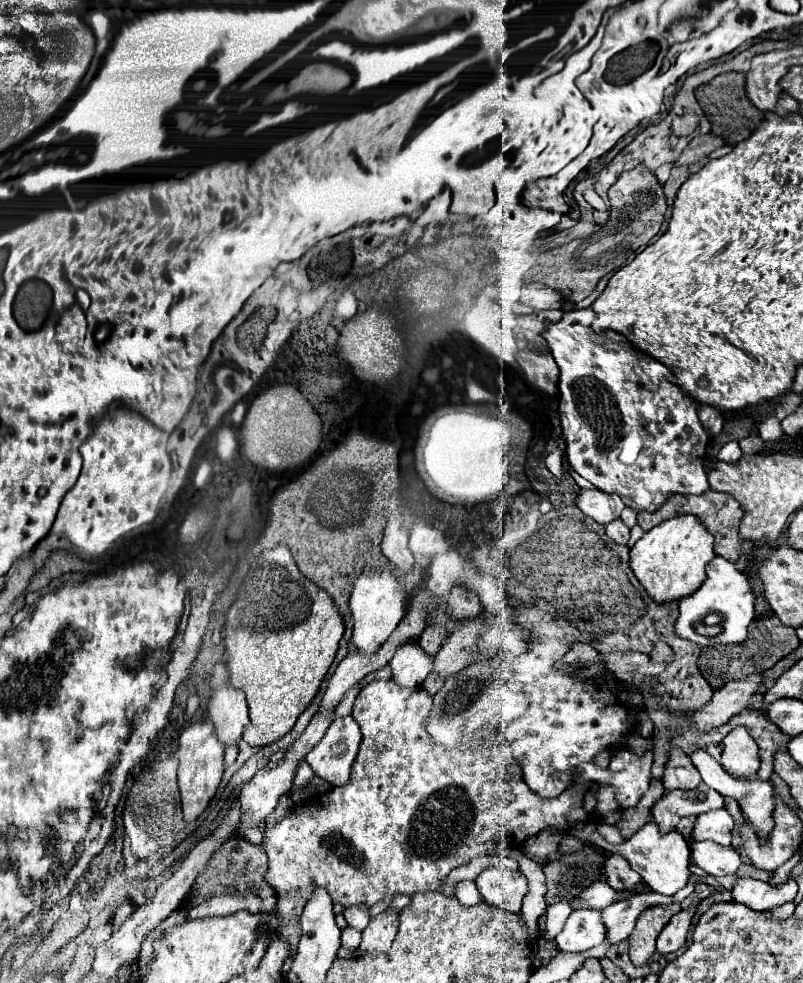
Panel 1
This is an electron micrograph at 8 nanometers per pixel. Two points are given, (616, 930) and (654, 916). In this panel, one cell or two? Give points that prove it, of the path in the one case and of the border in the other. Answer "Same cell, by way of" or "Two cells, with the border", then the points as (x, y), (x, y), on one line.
Two cells, with the border (628, 939), (635, 928), (639, 915), (645, 909), (655, 905), (680, 903)

